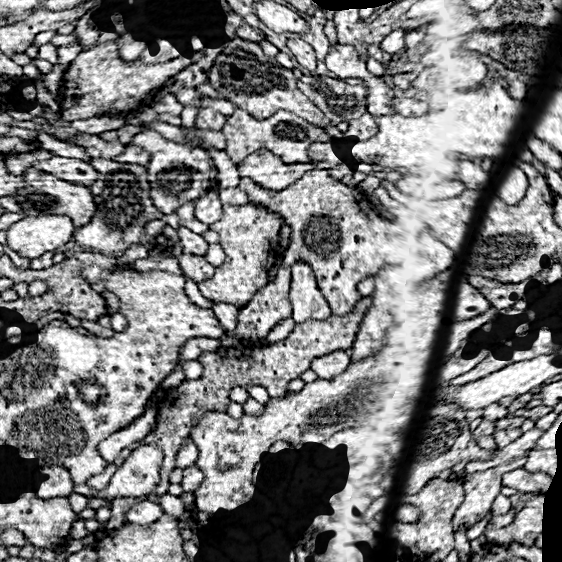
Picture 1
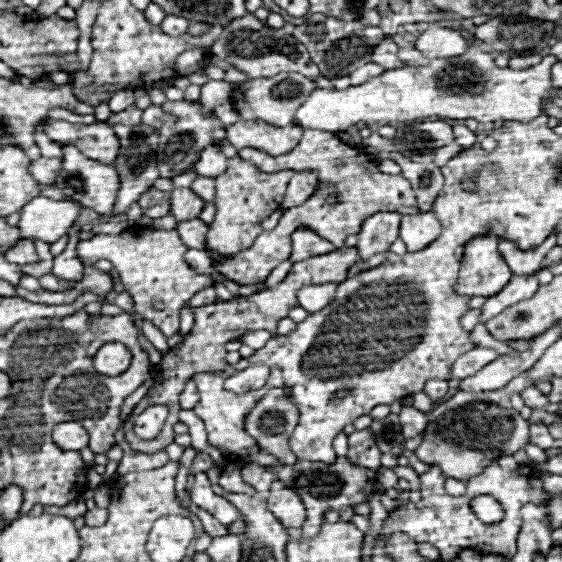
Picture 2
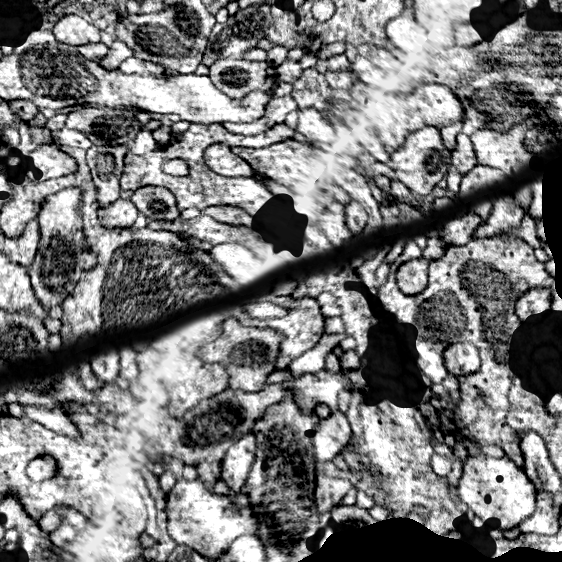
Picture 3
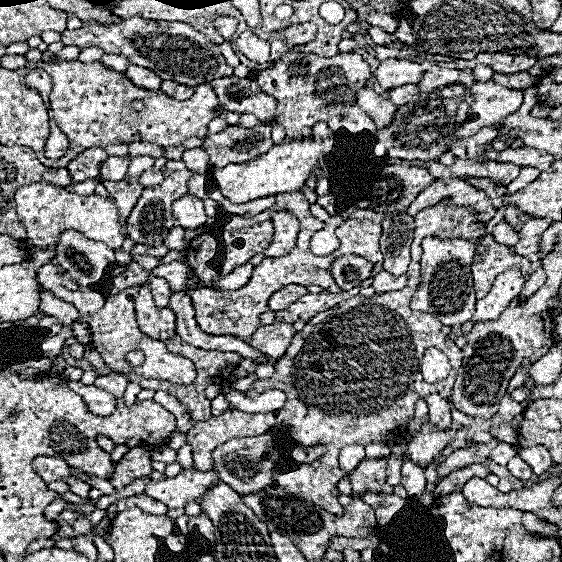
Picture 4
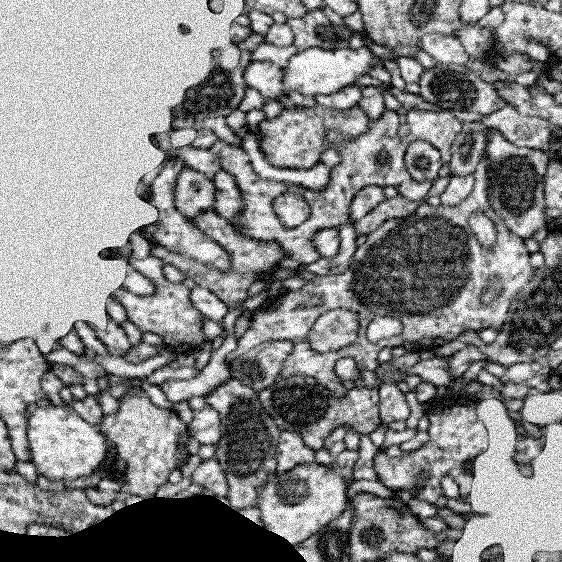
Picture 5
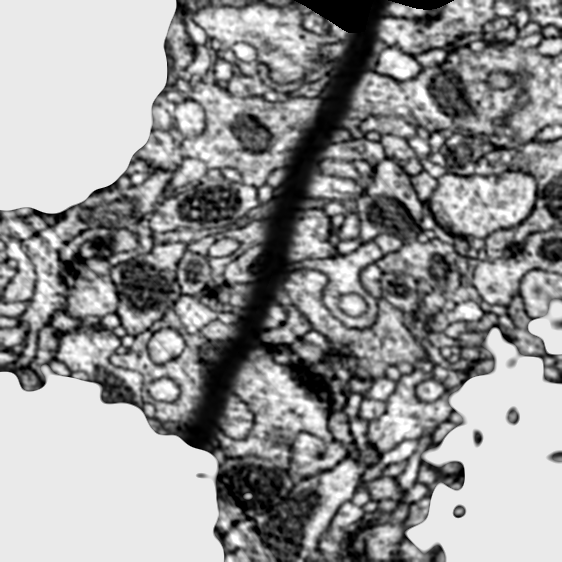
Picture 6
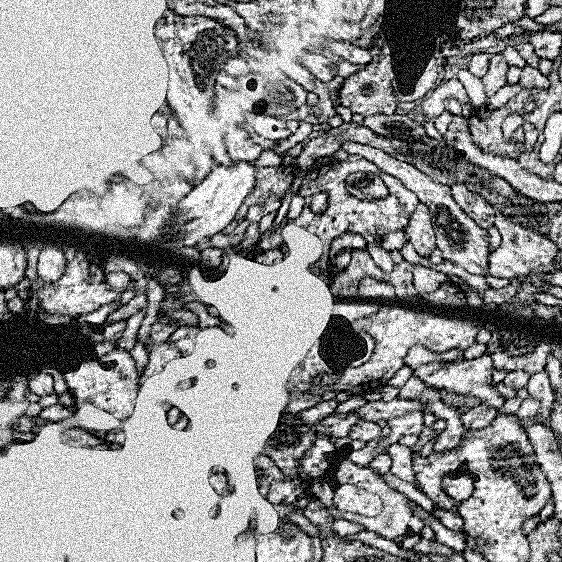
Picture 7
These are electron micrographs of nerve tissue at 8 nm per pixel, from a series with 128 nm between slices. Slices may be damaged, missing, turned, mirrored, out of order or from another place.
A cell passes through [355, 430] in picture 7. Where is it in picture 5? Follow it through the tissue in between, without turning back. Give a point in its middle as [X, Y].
[394, 407]

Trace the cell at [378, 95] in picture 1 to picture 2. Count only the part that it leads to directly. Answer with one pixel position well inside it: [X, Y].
[385, 54]

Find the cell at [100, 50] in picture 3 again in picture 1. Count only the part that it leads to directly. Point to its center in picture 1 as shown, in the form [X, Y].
[406, 106]

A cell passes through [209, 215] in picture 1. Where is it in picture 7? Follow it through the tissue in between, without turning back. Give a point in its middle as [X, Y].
[240, 147]

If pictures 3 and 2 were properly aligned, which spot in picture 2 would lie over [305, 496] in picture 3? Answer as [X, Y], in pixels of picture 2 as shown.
[240, 549]

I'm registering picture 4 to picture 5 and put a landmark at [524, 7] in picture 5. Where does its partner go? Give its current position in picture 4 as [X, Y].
[452, 73]

